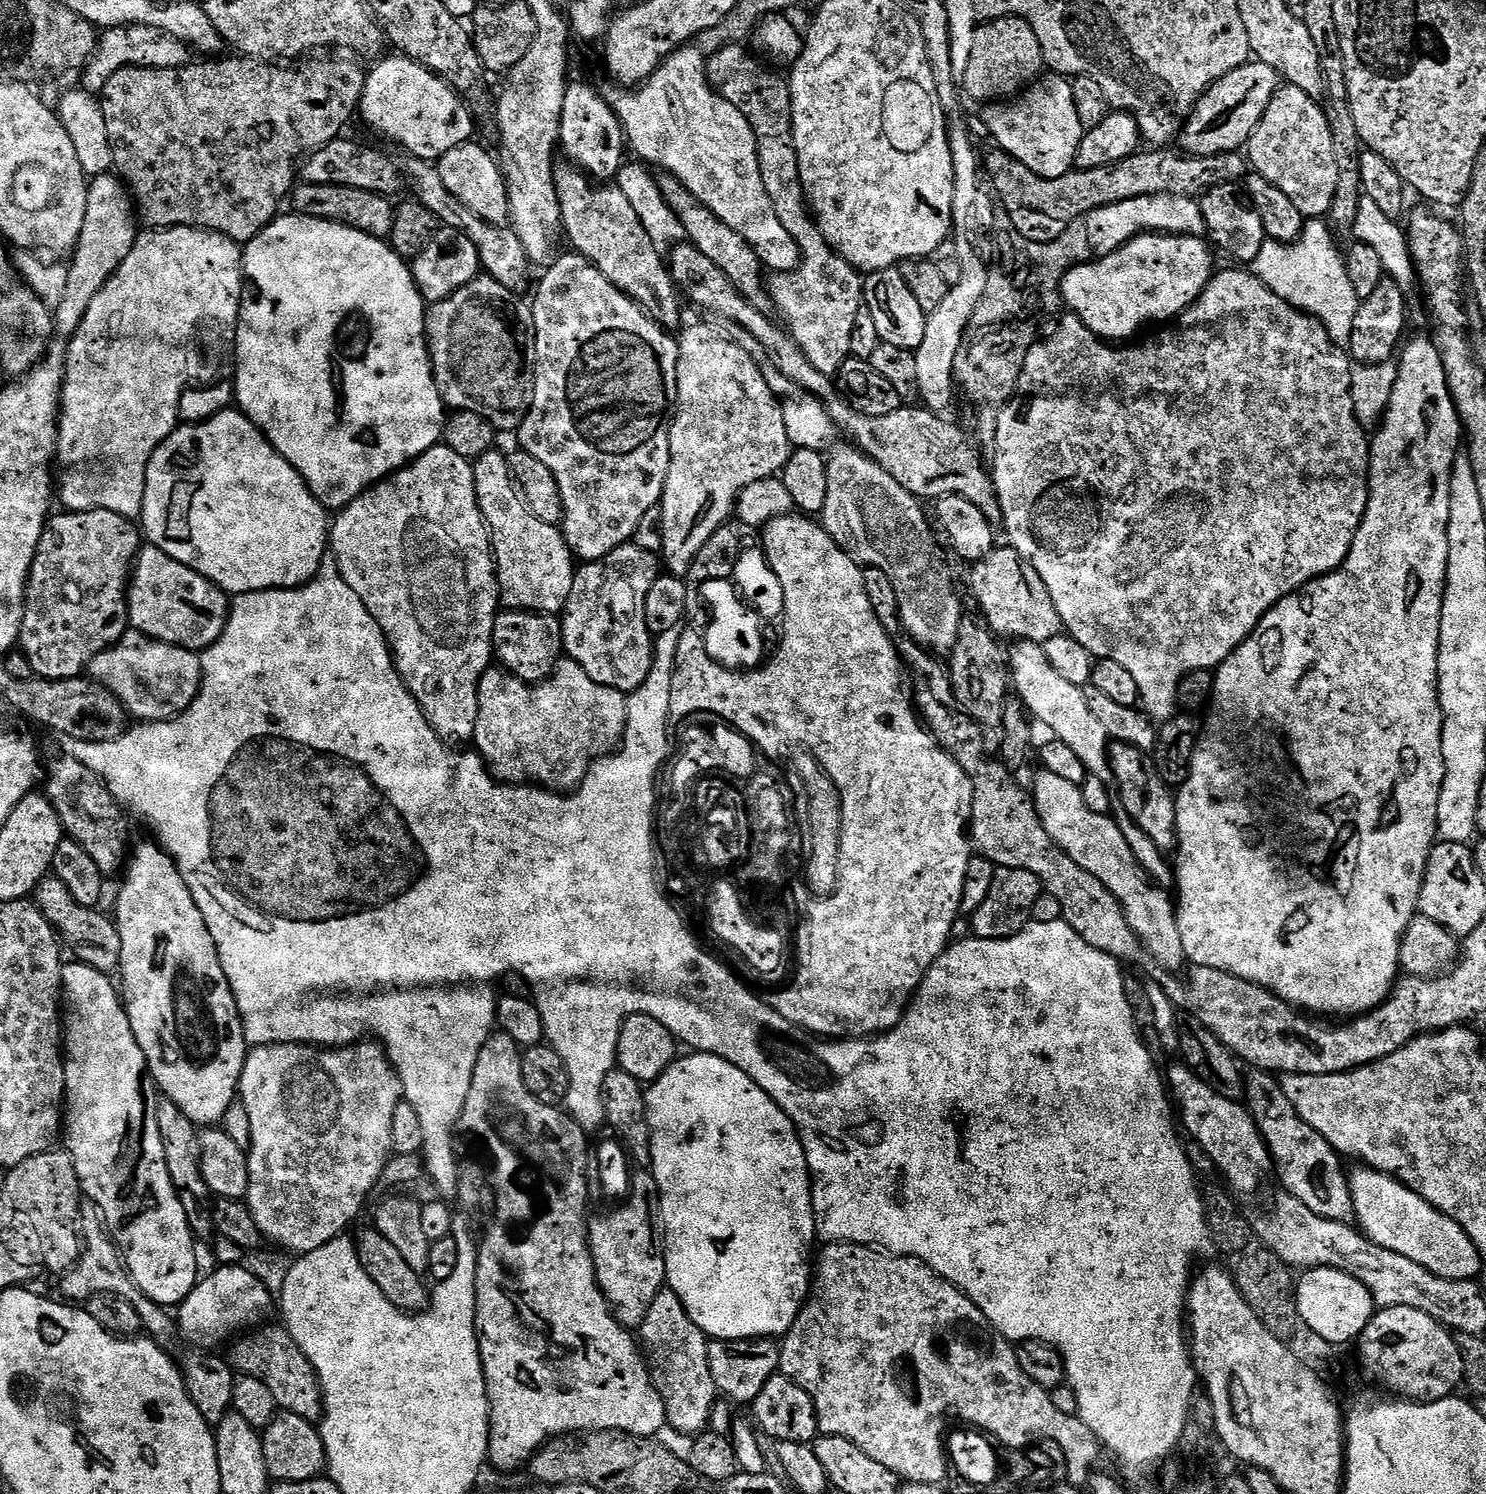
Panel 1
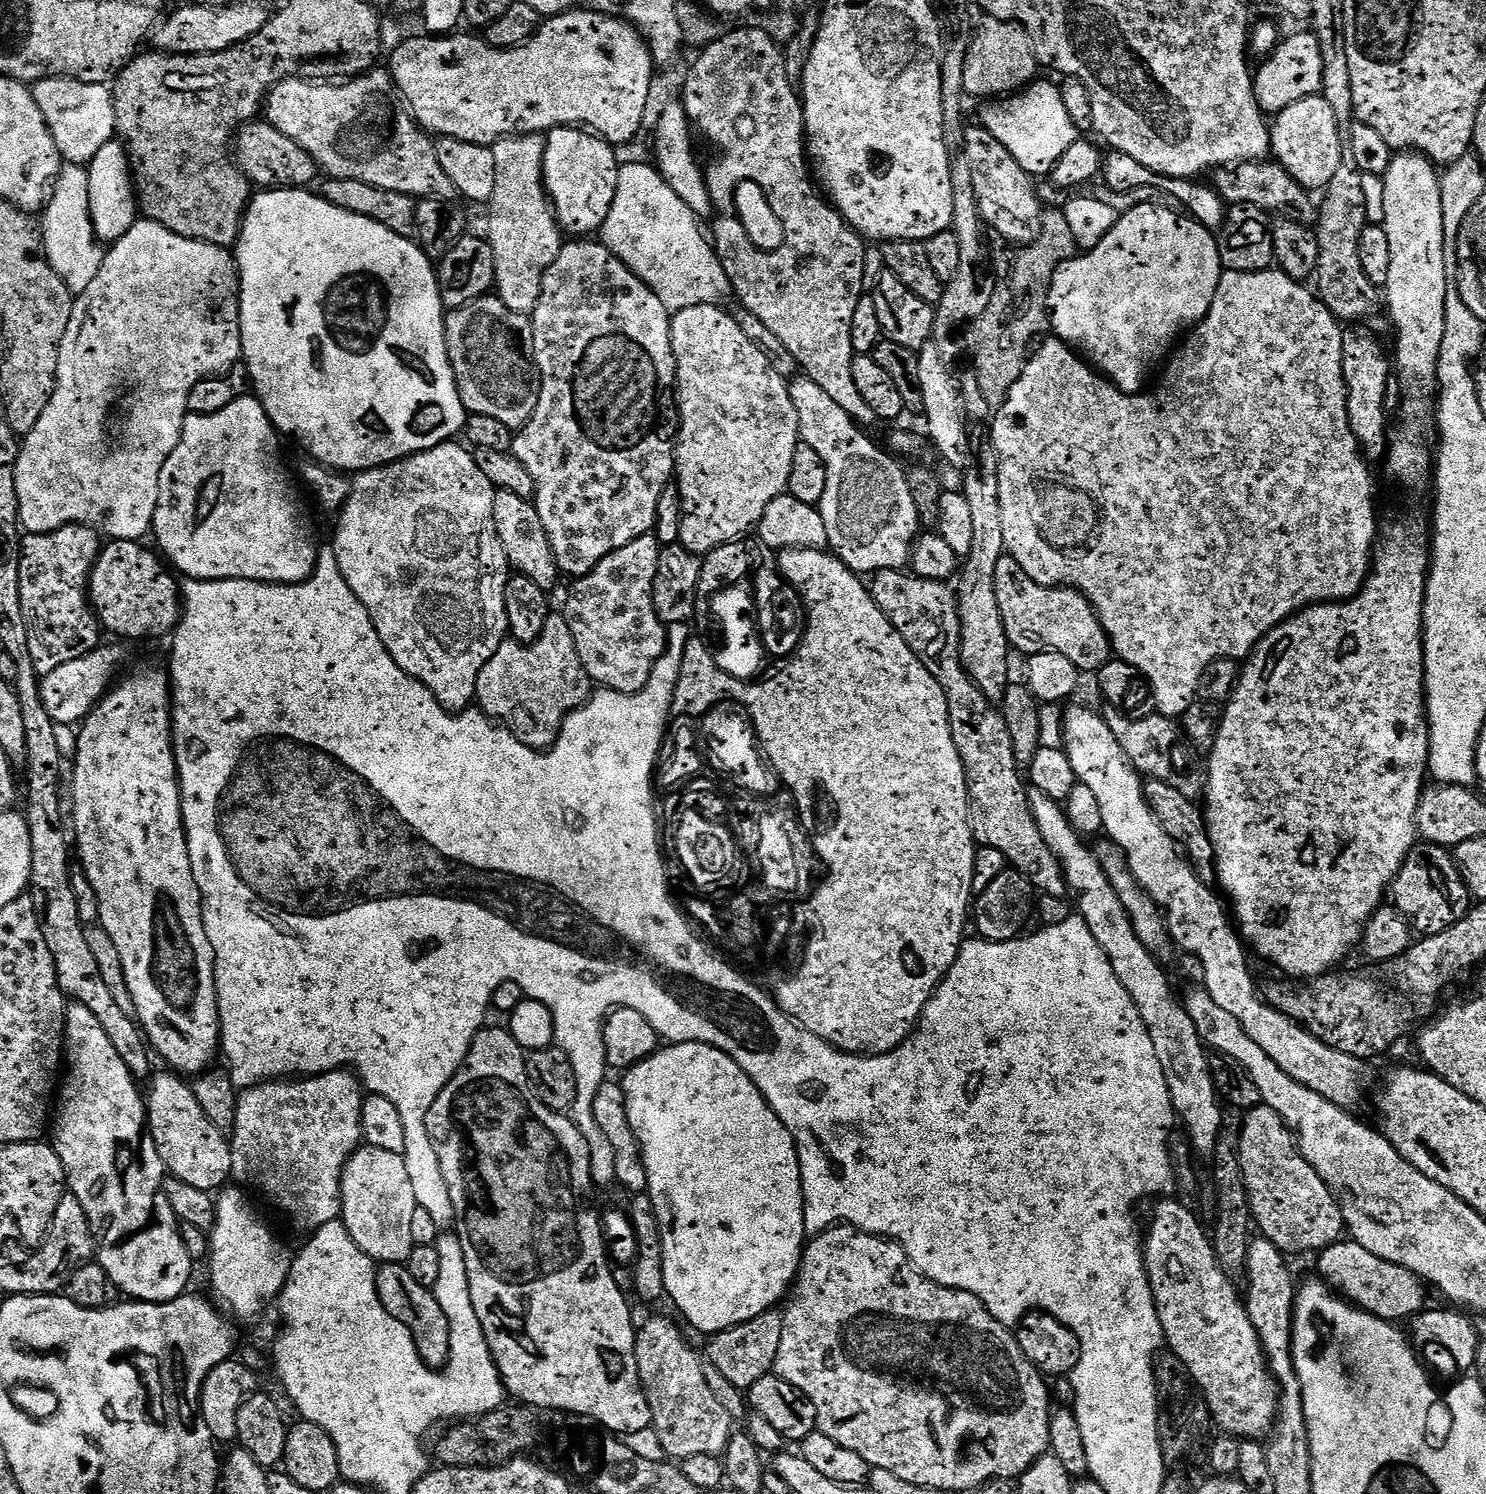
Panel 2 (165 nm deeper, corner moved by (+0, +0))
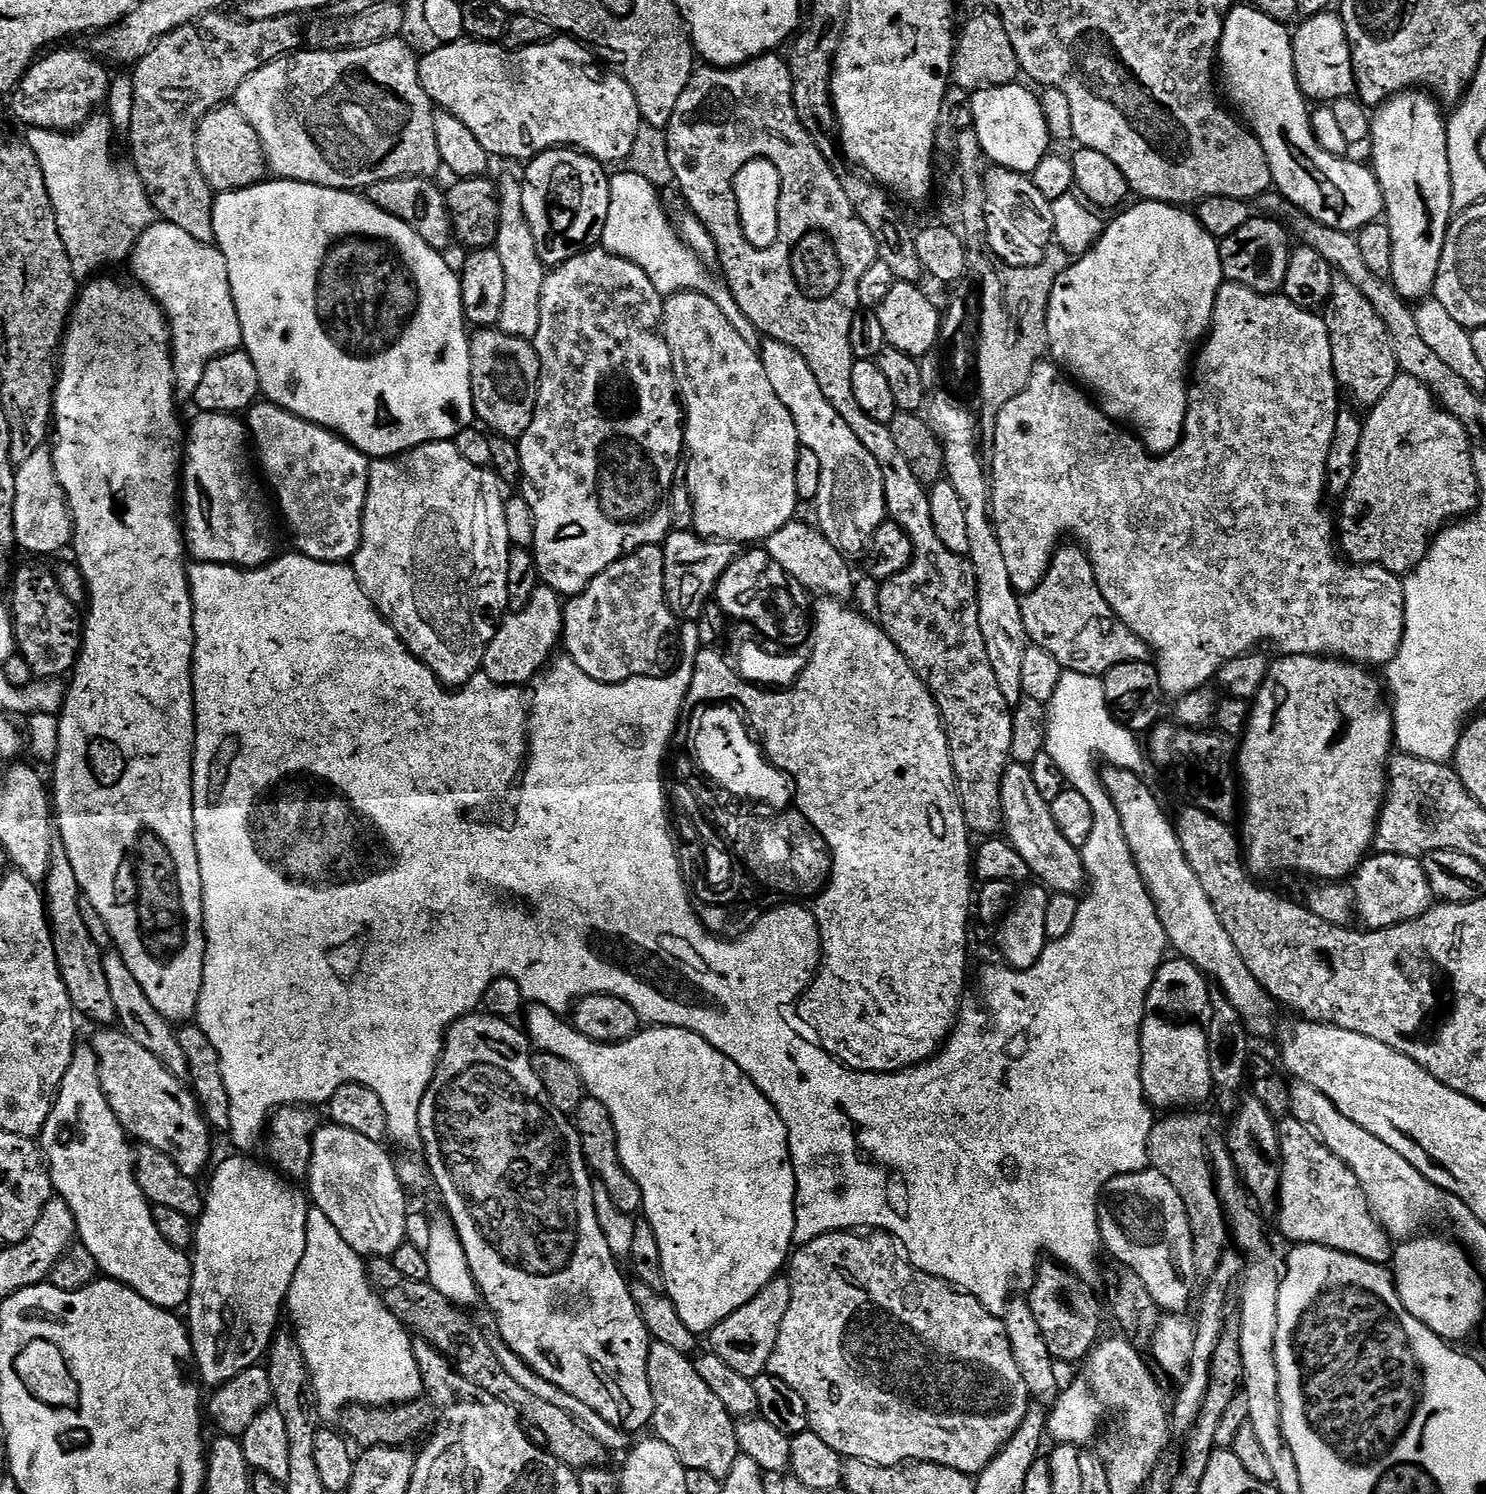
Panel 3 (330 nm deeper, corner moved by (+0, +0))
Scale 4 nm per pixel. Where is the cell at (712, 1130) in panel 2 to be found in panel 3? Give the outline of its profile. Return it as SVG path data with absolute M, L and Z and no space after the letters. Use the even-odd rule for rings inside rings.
M532 1002L527 1005L526 1014L527 1012L526 1036L531 1047L536 1052L549 1052L558 1058L570 1061L574 1070L578 1070L582 1078L585 1093L602 1102L602 1106L608 1111L608 1116L612 1120L612 1131L616 1133L616 1153L622 1166L630 1174L630 1178L634 1178L634 1182L640 1188L643 1219L656 1231L664 1275L663 1291L667 1298L673 1303L678 1317L692 1332L695 1334L711 1332L714 1326L718 1326L718 1322L734 1314L738 1306L746 1306L750 1298L754 1298L767 1284L777 1279L783 1273L780 1272L783 1268L785 1271L794 1248L792 1239L796 1221L796 1179L788 1149L788 1131L778 1110L733 1060L726 1058L726 1054L714 1050L710 1042L706 1042L690 1030L648 1026L637 1032L635 1036L631 1036L629 1040L617 1044L599 1044L578 1034L561 1013L550 1010L546 1006Z

